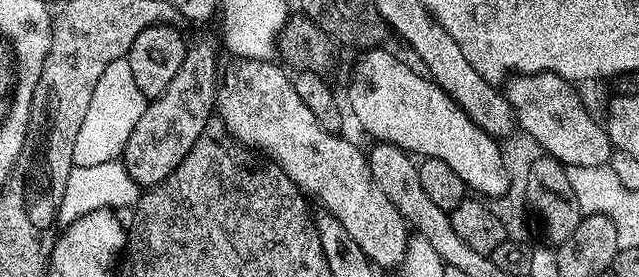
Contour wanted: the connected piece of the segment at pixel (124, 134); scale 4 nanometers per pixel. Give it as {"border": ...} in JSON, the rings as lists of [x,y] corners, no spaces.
{"border":[[[126,57],[108,64],[100,80],[96,80],[92,104],[88,104],[88,112],[84,112],[84,124],[80,124],[80,132],[76,132],[76,145],[72,148],[74,165],[91,166],[119,161],[122,149],[128,144],[128,136],[132,136],[132,128],[136,128],[140,116],[144,116],[147,105],[144,92],[136,88],[136,79],[132,77],[132,68]]]}

